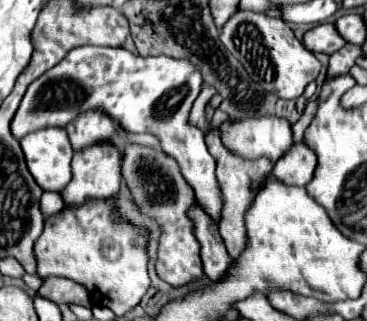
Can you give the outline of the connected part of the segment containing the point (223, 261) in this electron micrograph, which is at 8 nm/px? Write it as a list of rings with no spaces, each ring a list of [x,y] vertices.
[[[198,204],[192,206],[192,212],[188,212],[188,216],[192,216],[192,222],[196,224],[196,238],[200,240],[200,256],[204,260],[206,276],[212,282],[224,280],[228,268],[234,266],[234,258],[230,258],[226,252],[218,228],[212,224],[212,220],[208,220],[208,216],[204,216],[204,210]]]

